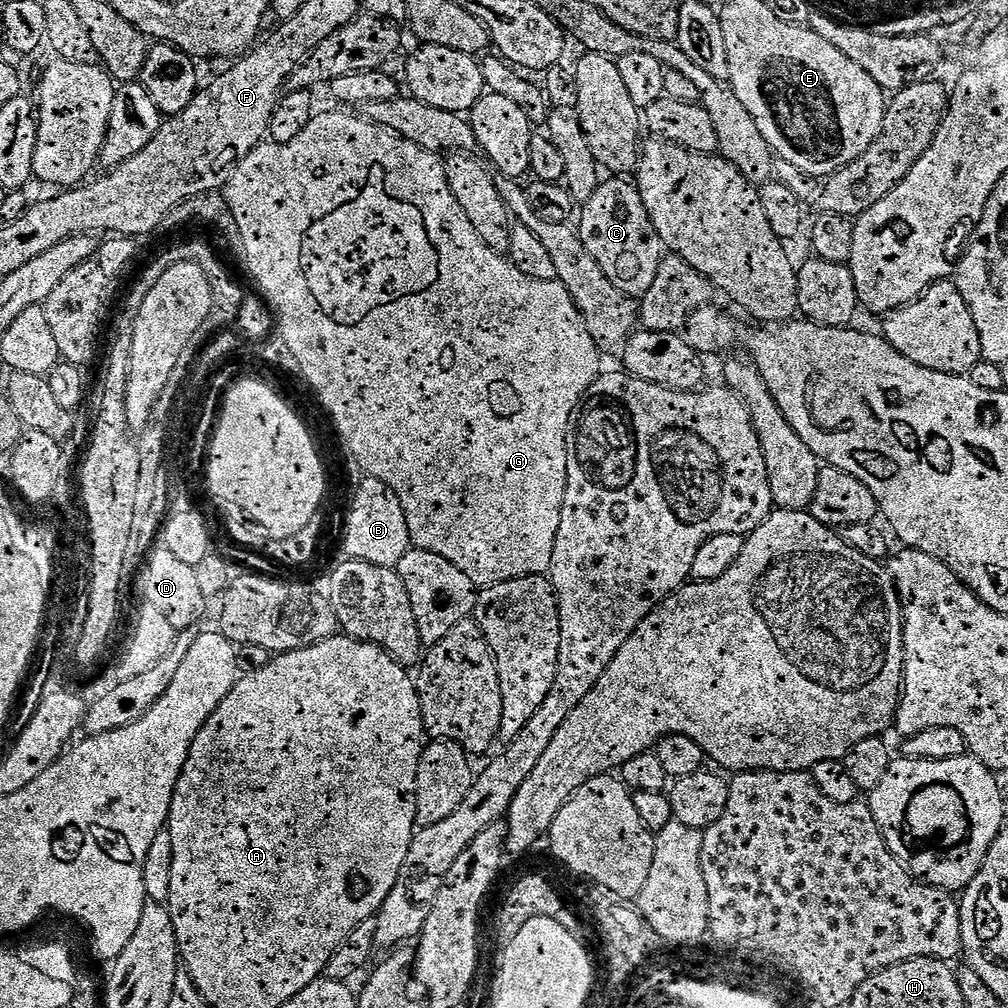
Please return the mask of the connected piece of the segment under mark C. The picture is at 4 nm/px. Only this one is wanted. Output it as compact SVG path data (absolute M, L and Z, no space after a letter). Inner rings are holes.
M604 178L599 181L593 196L579 209L578 235L590 258L598 262L602 274L610 278L622 295L642 298L650 286L654 286L654 278L658 278L658 266L666 249L650 222L639 187L626 181L624 178Z

